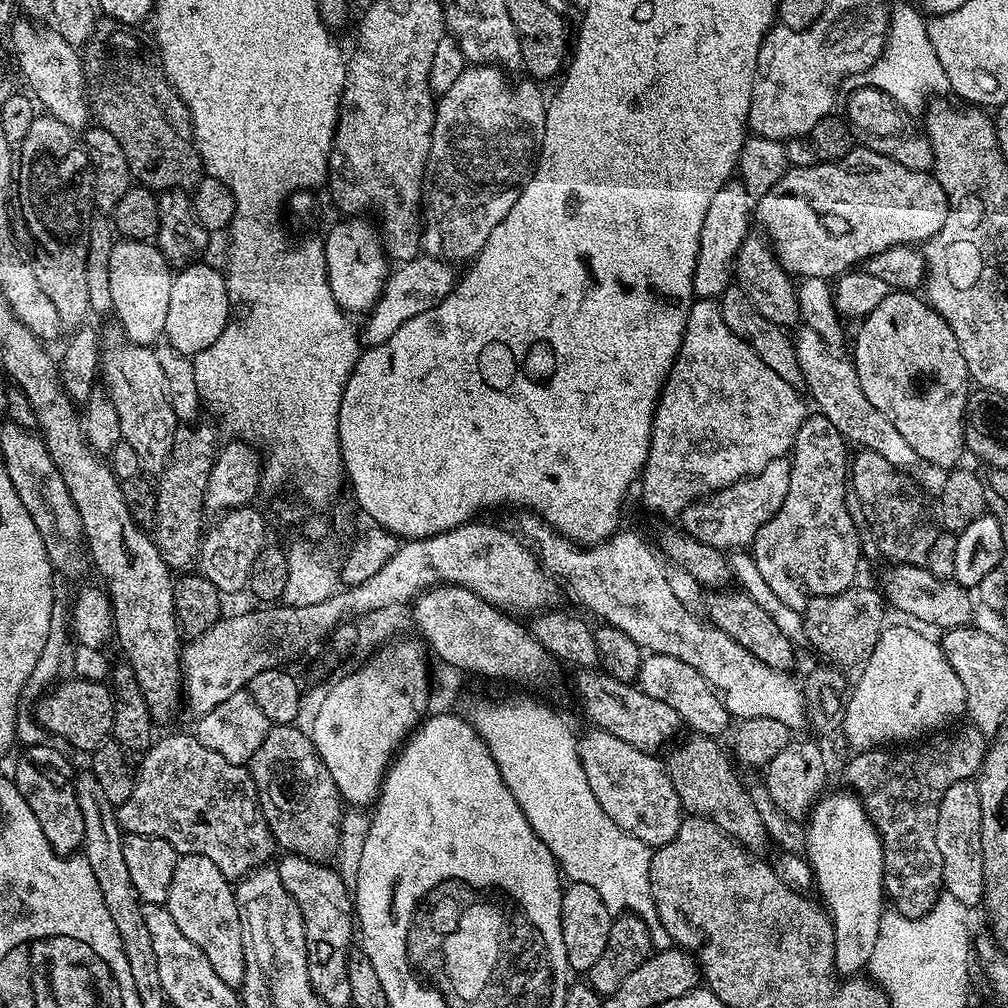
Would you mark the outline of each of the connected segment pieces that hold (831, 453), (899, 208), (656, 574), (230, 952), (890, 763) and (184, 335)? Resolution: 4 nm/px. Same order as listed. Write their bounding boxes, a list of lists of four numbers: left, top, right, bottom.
[[750,415,860,610],[754,146,948,278],[519,514,810,730],[164,855,245,988],[844,726,986,916],[163,263,230,352]]

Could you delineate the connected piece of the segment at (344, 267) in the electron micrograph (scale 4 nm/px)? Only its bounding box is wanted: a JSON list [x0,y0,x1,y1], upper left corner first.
[322,218,390,313]

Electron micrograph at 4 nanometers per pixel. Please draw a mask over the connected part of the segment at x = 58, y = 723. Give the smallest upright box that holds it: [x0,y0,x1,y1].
[38,678,114,754]

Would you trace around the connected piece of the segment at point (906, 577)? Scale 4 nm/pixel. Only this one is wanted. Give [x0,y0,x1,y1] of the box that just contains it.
[882,564,974,630]

